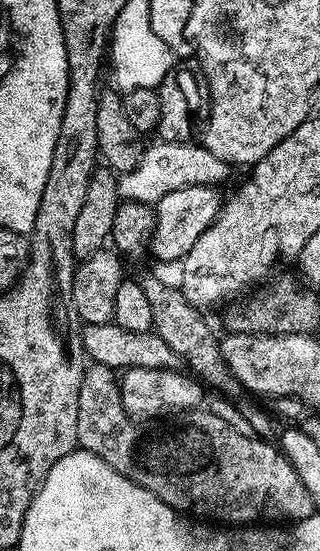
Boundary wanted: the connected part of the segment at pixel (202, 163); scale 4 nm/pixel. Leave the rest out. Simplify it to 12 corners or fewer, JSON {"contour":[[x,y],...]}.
{"contour":[[204,143],[144,149],[117,194],[155,206],[171,190],[221,186],[231,166]]}

